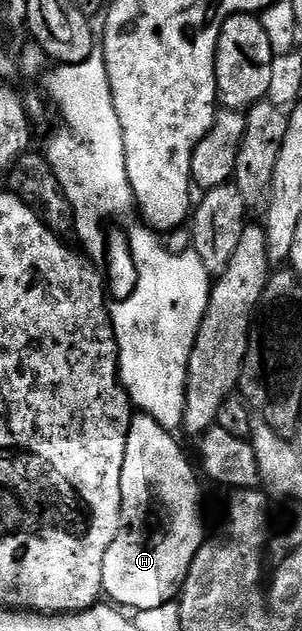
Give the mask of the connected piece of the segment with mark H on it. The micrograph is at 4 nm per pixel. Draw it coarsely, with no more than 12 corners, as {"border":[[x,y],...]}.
{"border":[[133,416],[104,593],[175,602],[206,538],[197,470]]}

